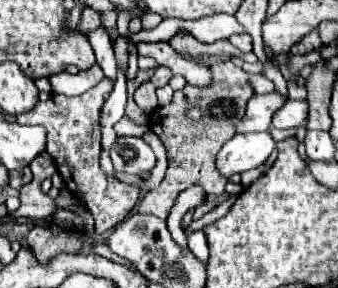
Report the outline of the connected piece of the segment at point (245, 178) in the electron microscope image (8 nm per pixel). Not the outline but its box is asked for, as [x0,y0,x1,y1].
[242,150,277,188]

